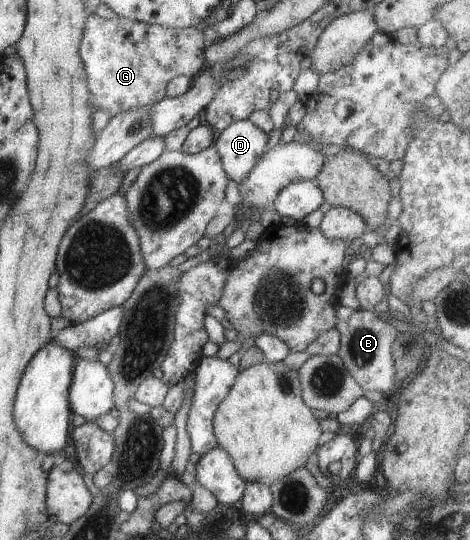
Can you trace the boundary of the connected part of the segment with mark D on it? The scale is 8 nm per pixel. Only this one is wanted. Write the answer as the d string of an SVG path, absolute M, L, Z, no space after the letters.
M247 119L232 121L215 136L214 146L220 157L225 175L237 186L266 150L267 134Z

